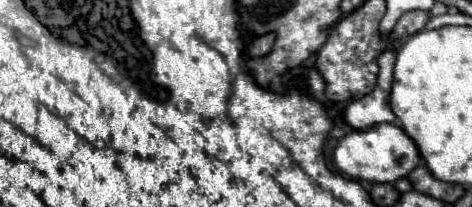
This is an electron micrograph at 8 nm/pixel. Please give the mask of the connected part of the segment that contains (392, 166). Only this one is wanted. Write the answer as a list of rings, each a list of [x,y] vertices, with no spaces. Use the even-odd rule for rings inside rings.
[[[379,123],[369,131],[353,131],[339,139],[333,151],[333,161],[337,169],[351,179],[369,183],[395,183],[397,179],[407,177],[419,165],[421,157],[417,145],[401,127],[393,123]]]

